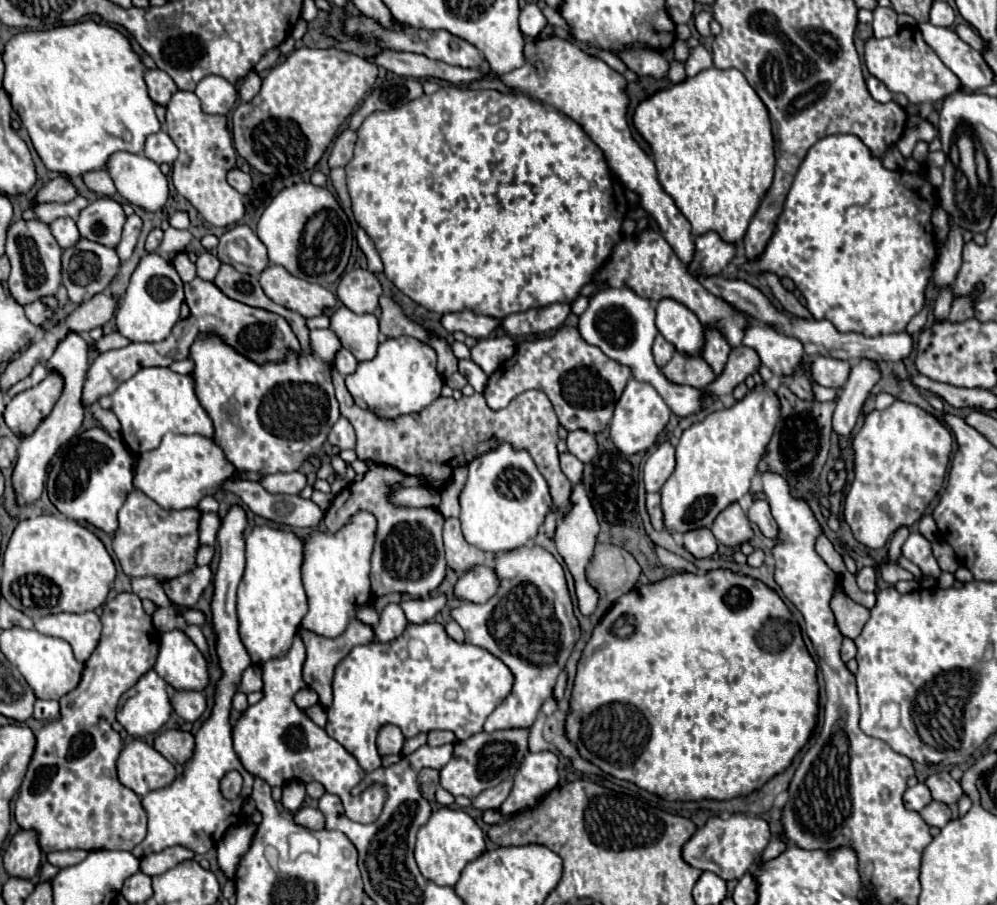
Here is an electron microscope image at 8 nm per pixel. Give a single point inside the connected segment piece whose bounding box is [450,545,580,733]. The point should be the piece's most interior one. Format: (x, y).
(530, 624)

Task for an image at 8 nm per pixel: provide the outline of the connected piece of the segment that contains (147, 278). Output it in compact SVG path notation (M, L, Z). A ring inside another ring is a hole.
M156 253L144 255L136 271L132 273L126 295L118 307L118 313L116 313L118 331L134 343L164 341L180 319L182 301L184 301L184 283L176 273L176 269Z

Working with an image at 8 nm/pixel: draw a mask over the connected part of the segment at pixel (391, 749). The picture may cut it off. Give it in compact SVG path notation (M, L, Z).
M384 725L378 731L378 753L380 755L400 753L402 745L404 745L404 735L396 725Z

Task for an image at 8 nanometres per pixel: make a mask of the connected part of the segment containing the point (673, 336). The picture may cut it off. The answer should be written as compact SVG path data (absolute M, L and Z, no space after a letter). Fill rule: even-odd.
M662 299L656 305L656 327L660 335L674 345L680 355L700 357L704 351L704 327L698 317L674 299Z

